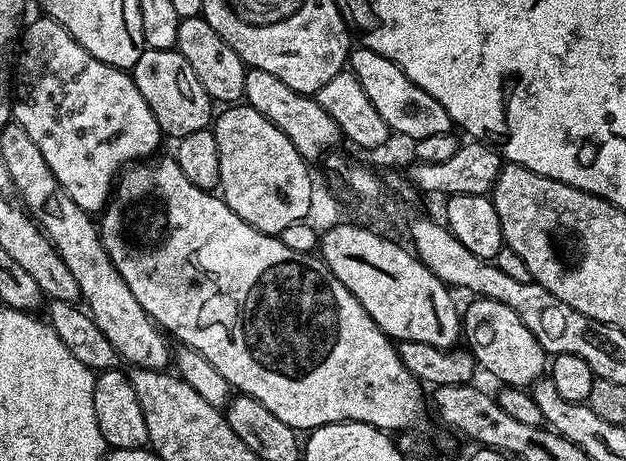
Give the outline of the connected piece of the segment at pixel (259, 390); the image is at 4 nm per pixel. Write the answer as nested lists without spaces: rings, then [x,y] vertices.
[[[154,156],[123,169],[110,195],[110,201],[100,214],[100,233],[104,248],[112,264],[116,264],[116,272],[124,276],[124,284],[132,288],[132,296],[140,300],[140,308],[144,308],[144,312],[148,312],[148,316],[175,343],[190,347],[204,356],[204,360],[208,360],[212,368],[216,368],[238,394],[247,394],[260,400],[260,404],[264,404],[264,408],[268,408],[272,416],[280,416],[280,420],[284,420],[284,424],[291,426],[295,432],[309,432],[318,426],[326,426],[329,422],[363,422],[387,432],[410,432],[418,428],[414,426],[421,424],[426,410],[428,414],[428,398],[427,395],[426,398],[422,395],[423,383],[418,382],[416,376],[412,376],[412,372],[404,368],[404,364],[400,364],[397,345],[378,327],[376,320],[368,316],[360,300],[356,300],[356,296],[352,296],[352,292],[348,292],[348,288],[344,288],[344,284],[336,280],[321,257],[313,253],[296,252],[284,245],[281,237],[261,234],[256,228],[240,220],[240,216],[236,216],[236,212],[232,212],[232,208],[228,208],[228,204],[217,193],[196,188],[196,184],[192,184],[192,180],[188,180],[188,176],[180,172],[180,164],[176,164],[172,156],[162,157]]]

